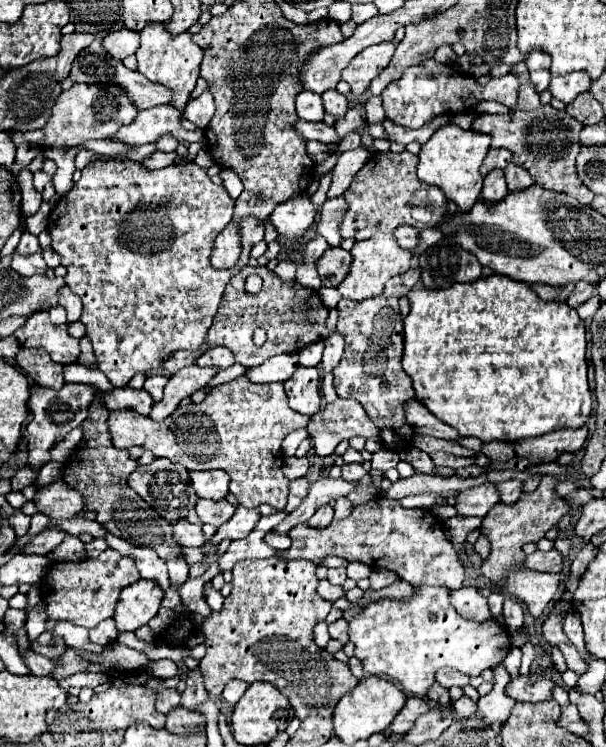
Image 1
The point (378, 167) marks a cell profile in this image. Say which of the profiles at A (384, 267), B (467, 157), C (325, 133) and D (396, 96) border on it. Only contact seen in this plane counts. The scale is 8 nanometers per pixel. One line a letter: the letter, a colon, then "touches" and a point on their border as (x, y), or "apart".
A: touches (374, 234)
B: touches (426, 182)
C: apart
D: apart

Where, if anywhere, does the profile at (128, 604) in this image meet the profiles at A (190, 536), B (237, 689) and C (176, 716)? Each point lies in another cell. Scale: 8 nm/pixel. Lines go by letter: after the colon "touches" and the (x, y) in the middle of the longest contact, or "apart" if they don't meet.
A: apart
B: apart
C: apart

